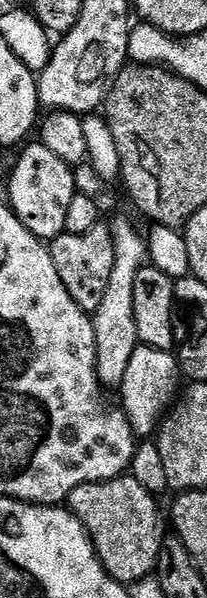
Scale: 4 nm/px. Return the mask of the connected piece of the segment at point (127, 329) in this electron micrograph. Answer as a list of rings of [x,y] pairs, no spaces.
[[[122,221],[122,233],[113,233],[115,241],[114,270],[110,277],[102,304],[93,314],[96,345],[96,364],[103,384],[111,381],[114,366],[122,373],[140,342],[137,337],[137,322],[134,321],[134,279],[146,263],[147,244],[134,231],[133,224]]]

